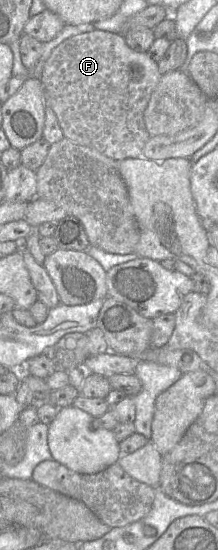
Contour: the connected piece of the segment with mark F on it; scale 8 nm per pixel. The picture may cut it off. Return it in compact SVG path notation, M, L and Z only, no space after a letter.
M95 29L69 37L57 45L44 64L40 81L45 106L48 104L52 108L64 137L120 161L141 157L150 137L144 123L144 112L161 76L158 63L147 52L129 48L124 35Z

